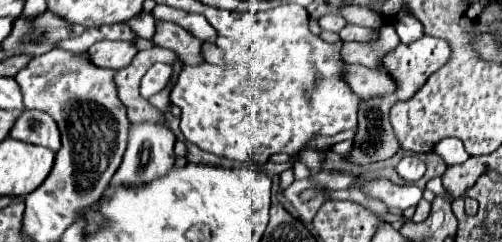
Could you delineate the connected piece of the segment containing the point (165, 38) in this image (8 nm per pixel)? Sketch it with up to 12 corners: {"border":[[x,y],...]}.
{"border":[[157,21],[153,41],[195,65],[201,41],[177,23]]}

